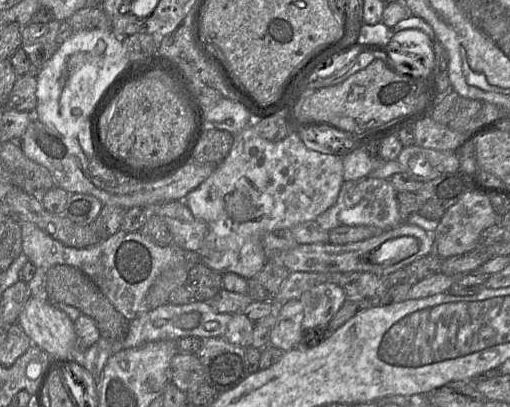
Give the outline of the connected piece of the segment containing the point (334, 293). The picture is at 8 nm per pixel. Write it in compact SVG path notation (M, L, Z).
M322 283L304 292L299 298L299 301L303 306L303 334L313 331L322 331L315 329L326 328L327 324L335 316L345 300L346 298L343 289L334 283Z

